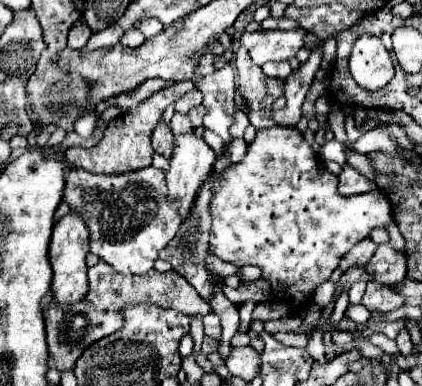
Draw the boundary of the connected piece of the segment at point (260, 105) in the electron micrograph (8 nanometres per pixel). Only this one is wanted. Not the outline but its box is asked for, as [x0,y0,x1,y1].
[235,46,285,128]

